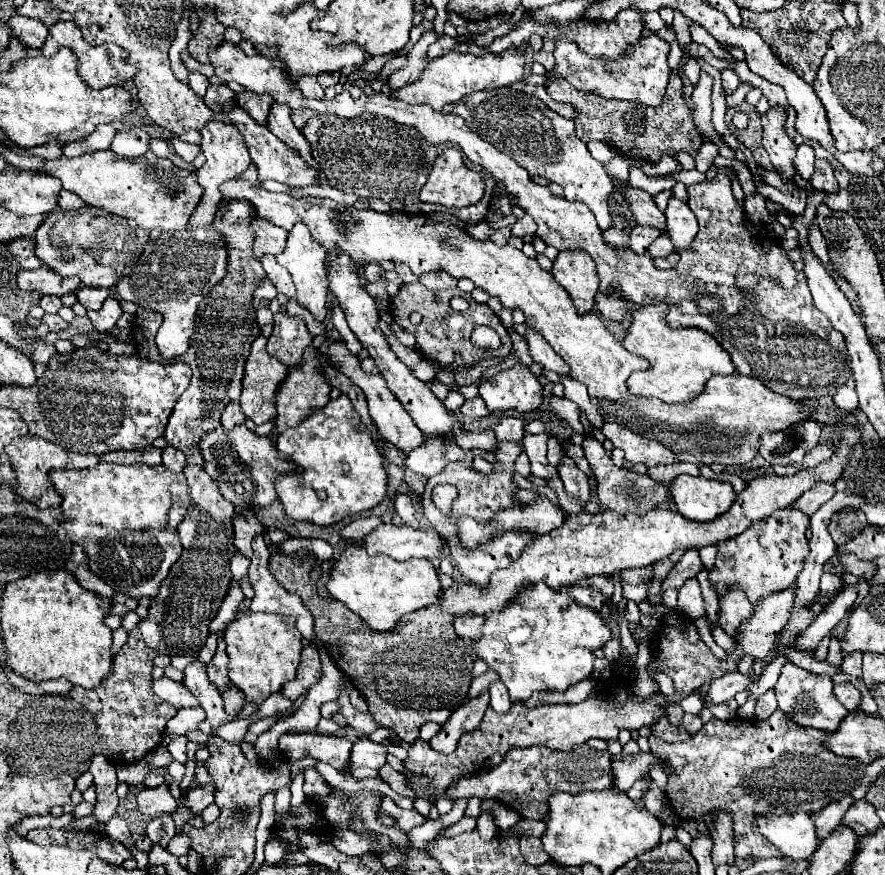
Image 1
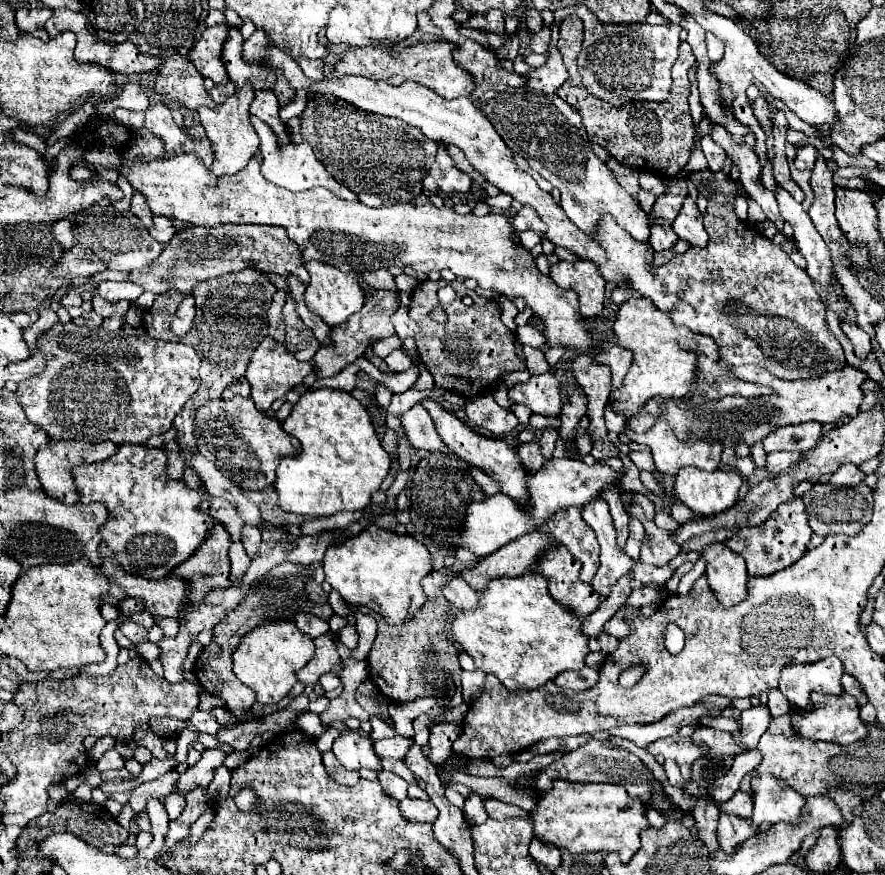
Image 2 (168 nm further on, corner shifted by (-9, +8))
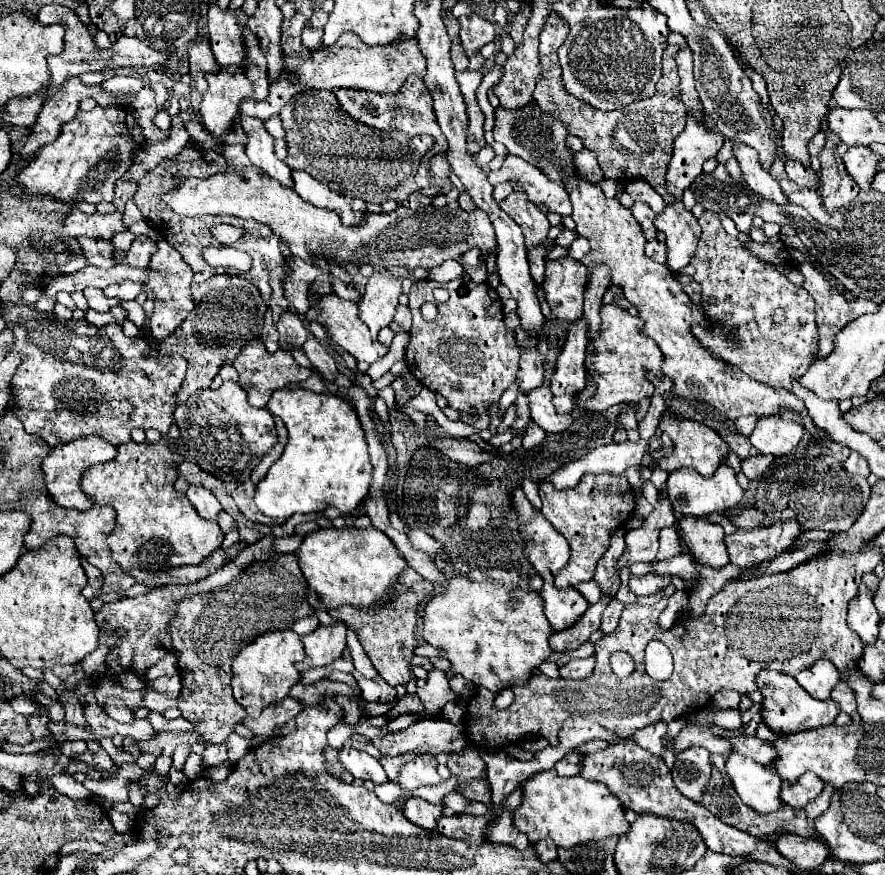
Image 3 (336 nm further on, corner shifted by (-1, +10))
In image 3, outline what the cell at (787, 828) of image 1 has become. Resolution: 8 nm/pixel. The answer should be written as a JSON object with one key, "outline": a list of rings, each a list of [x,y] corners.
{"outline":[[[735,752],[729,754],[725,768],[739,798],[755,812],[769,814],[787,806],[781,800],[781,778],[773,772],[773,768],[761,766]]]}

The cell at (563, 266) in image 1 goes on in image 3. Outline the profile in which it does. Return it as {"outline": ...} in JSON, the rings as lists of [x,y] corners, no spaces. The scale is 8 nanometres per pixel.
{"outline":[[[573,258],[545,262],[543,290],[555,318],[575,322],[583,316],[583,292],[587,288],[589,270]]]}

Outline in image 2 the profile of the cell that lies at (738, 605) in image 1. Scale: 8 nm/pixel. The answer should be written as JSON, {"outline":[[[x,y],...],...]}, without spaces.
{"outline":[[[709,544],[703,548],[701,556],[707,562],[709,586],[717,594],[723,606],[735,606],[747,596],[747,568],[745,560],[739,554],[733,554],[725,544]]]}

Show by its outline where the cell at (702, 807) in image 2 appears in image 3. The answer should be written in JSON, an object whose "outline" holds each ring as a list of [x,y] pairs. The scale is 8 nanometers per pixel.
{"outline":[[[689,748],[689,752],[681,752],[673,766],[673,782],[693,802],[701,802],[705,788],[711,778],[711,762],[709,752],[703,748]]]}

